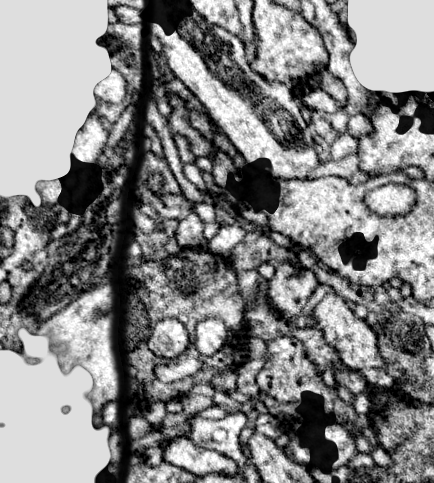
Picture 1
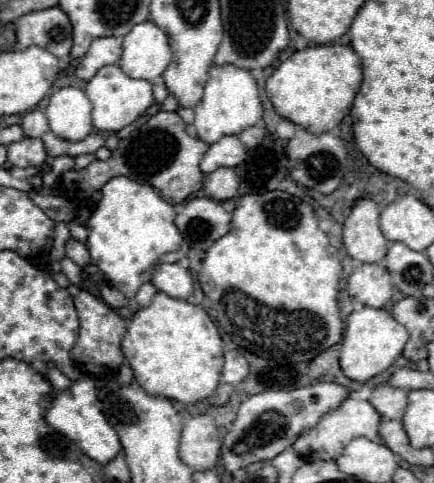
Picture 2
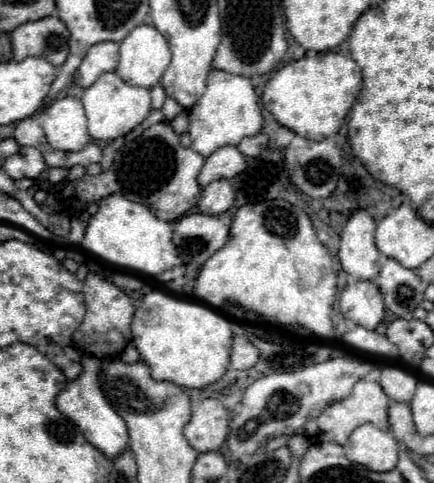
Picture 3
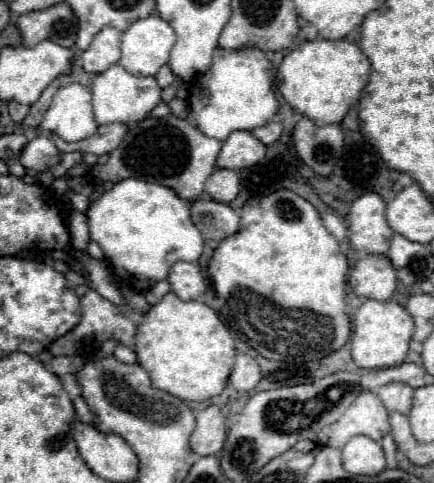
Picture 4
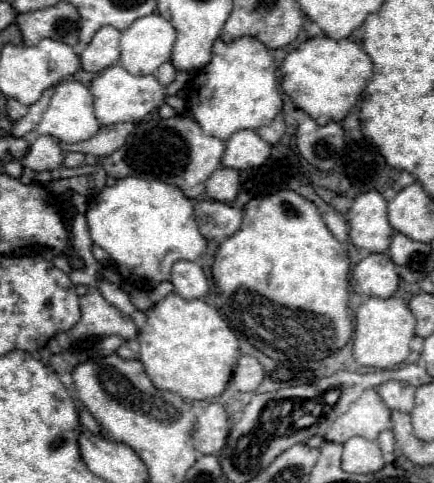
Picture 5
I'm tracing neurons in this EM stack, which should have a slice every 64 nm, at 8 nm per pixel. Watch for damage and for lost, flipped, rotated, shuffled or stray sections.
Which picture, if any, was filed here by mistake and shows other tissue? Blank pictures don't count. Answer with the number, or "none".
1

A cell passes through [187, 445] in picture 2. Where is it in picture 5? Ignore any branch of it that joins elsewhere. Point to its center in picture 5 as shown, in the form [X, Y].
[211, 437]

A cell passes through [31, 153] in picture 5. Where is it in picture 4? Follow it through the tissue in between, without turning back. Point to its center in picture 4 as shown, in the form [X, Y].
[41, 155]

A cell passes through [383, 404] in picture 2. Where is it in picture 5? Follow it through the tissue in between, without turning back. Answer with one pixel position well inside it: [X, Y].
[399, 396]

